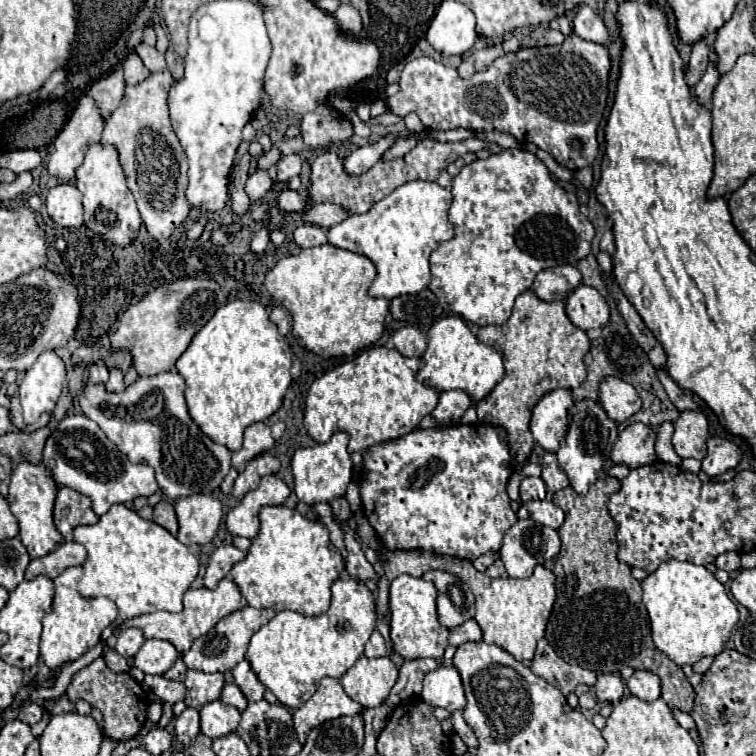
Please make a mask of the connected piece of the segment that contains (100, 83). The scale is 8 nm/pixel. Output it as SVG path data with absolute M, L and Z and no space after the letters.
M116 69L110 75L94 81L88 93L94 97L104 119L108 119L110 113L120 105L120 99L124 95L124 71Z

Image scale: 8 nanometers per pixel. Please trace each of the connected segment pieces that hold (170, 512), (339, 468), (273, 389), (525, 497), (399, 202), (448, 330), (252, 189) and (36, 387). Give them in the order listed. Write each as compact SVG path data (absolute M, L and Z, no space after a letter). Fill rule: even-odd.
M160 501L154 507L154 521L158 525L162 525L164 529L168 529L172 535L178 533L178 519L176 519L176 511L168 501Z
M338 431L326 443L316 443L314 447L302 447L294 451L292 457L292 473L294 473L294 493L300 501L308 505L330 503L334 497L342 497L352 479L352 459L348 453L350 435L346 431Z
M244 299L220 307L176 361L176 369L186 381L186 403L192 419L214 443L230 451L242 447L242 433L248 425L270 417L282 407L282 399L293 382L290 367L292 349L286 337L270 321L262 303Z
M526 477L520 485L520 497L522 501L530 501L530 499L540 499L546 493L544 489L544 481L540 477Z
M408 181L396 187L388 197L378 201L364 215L350 215L328 229L328 243L372 259L378 269L370 285L372 297L394 299L400 295L420 293L430 283L430 253L454 237L454 225L448 219L452 193L434 181Z
M450 315L436 321L428 329L426 341L428 349L424 353L424 367L416 373L416 379L420 383L426 383L438 391L462 389L474 399L474 403L478 403L504 377L502 355L494 347L478 341L476 335L472 335L468 325L464 323L464 319L458 315Z
M256 169L256 173L252 173L248 177L248 183L246 183L246 193L252 201L256 199L262 199L268 191L272 189L272 179L268 175L268 169Z
M44 351L24 373L20 383L20 401L26 423L38 421L44 411L52 411L64 383L64 361L54 351Z

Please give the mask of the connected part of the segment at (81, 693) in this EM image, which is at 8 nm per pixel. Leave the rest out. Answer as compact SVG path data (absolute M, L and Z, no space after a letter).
M98 657L72 677L68 685L68 697L70 701L84 699L92 707L98 707L104 715L104 735L114 741L126 741L136 737L146 721L146 711L150 705L150 699L144 693L144 689L128 673L110 671L102 657Z

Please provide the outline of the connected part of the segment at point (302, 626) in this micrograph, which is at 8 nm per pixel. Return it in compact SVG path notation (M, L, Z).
M336 579L332 583L332 605L322 615L302 615L296 611L280 611L276 617L262 625L250 639L246 659L250 661L258 679L278 697L278 701L290 709L302 707L316 691L322 677L342 677L364 655L364 645L376 627L376 603L370 589L358 579Z

